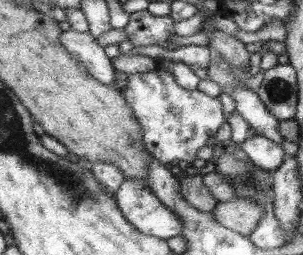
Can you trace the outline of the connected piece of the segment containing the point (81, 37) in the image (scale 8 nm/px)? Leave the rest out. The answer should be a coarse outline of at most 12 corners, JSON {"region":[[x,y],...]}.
{"region":[[89,31],[59,41],[101,84],[121,89],[119,72]]}

